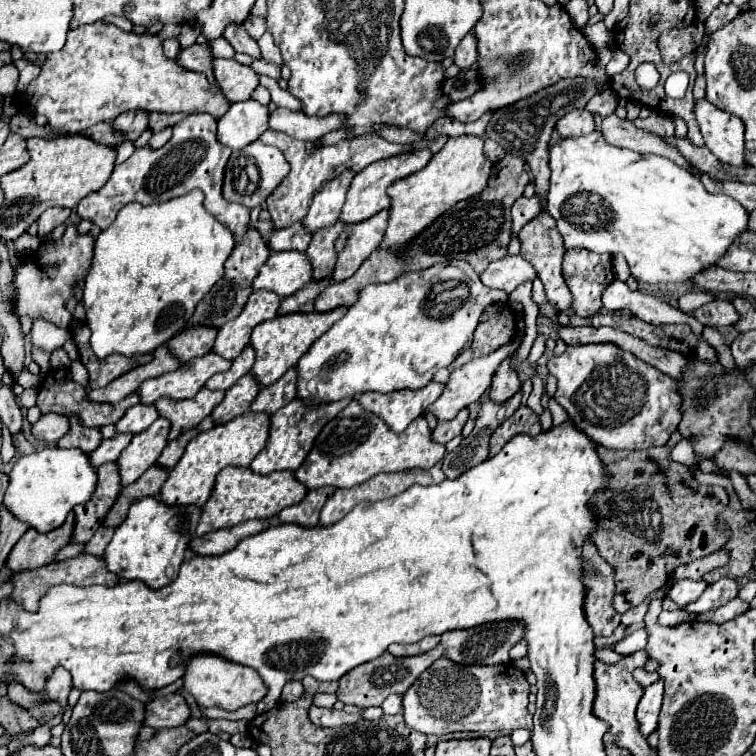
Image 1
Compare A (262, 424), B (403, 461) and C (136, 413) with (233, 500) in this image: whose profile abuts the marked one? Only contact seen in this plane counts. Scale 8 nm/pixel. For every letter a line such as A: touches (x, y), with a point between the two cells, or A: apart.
A: touches (219, 473)
B: touches (300, 480)
C: apart

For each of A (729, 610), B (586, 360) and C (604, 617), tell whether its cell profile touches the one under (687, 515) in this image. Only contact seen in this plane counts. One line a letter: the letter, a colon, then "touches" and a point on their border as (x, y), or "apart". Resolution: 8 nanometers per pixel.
A: apart
B: touches (646, 449)
C: touches (614, 575)

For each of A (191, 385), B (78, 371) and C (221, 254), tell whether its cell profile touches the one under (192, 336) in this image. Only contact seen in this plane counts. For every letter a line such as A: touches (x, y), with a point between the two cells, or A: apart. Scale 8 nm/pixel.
A: touches (197, 357)
B: apart
C: touches (174, 334)

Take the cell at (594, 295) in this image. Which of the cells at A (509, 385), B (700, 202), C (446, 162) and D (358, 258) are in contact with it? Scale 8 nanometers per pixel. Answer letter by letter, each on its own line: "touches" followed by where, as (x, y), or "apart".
A: apart
B: touches (590, 249)
C: apart
D: apart

